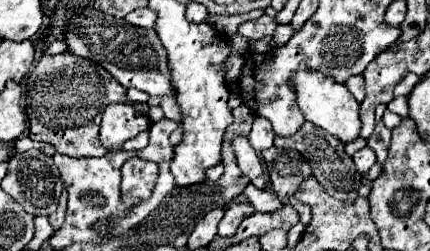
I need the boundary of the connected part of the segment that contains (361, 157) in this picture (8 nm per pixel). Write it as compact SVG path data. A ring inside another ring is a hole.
M364 147L364 149L360 149L358 153L354 153L352 161L354 161L356 169L360 171L360 175L366 175L368 169L376 163L376 153L374 153L370 147Z

